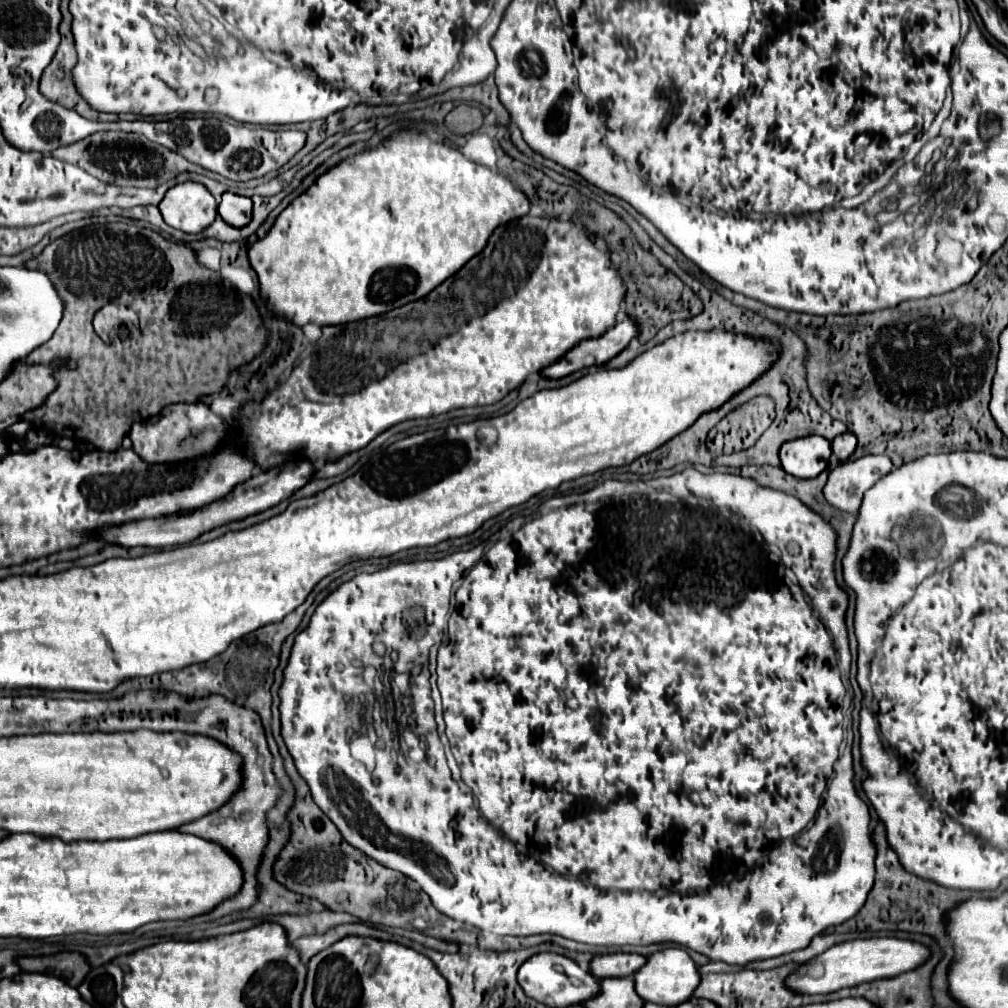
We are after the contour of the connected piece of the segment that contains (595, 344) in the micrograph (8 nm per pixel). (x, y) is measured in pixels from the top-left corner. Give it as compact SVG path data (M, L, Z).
M624 318L622 322L612 326L604 336L580 342L576 348L568 352L570 360L560 358L558 362L554 362L550 368L544 370L544 376L562 378L576 370L590 368L594 364L602 366L616 354L620 354L636 336L638 336L638 322L634 318Z

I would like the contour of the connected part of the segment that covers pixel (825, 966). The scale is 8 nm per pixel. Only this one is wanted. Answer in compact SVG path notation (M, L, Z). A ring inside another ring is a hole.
M858 938L848 940L830 946L820 956L800 964L788 978L786 988L790 988L794 994L830 994L842 988L850 988L862 982L872 982L878 978L892 978L902 972L910 972L918 968L928 958L928 948L910 942L910 940L898 940L898 938Z

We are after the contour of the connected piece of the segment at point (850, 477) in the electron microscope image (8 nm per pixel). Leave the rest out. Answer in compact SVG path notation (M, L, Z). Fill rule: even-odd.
M864 456L834 468L824 486L826 500L838 510L858 514L862 496L894 468L888 456Z

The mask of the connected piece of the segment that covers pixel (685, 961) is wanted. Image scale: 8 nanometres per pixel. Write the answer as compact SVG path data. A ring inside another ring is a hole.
M664 948L660 952L650 954L646 958L646 964L638 968L638 972L634 974L634 988L638 996L644 1002L654 1002L654 1004L664 1004L664 1006L682 1004L694 994L698 984L700 984L698 966L682 948Z

